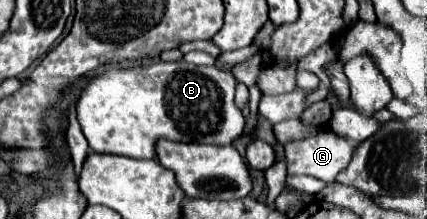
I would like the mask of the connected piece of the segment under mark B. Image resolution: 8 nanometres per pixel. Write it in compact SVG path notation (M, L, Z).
M185 61L177 63L151 63L135 69L107 69L85 87L77 103L77 119L89 147L97 153L127 155L135 159L155 159L155 143L159 139L181 143L205 143L205 145L229 145L245 127L245 117L235 105L237 79L231 71L223 71L217 65L197 67Z

